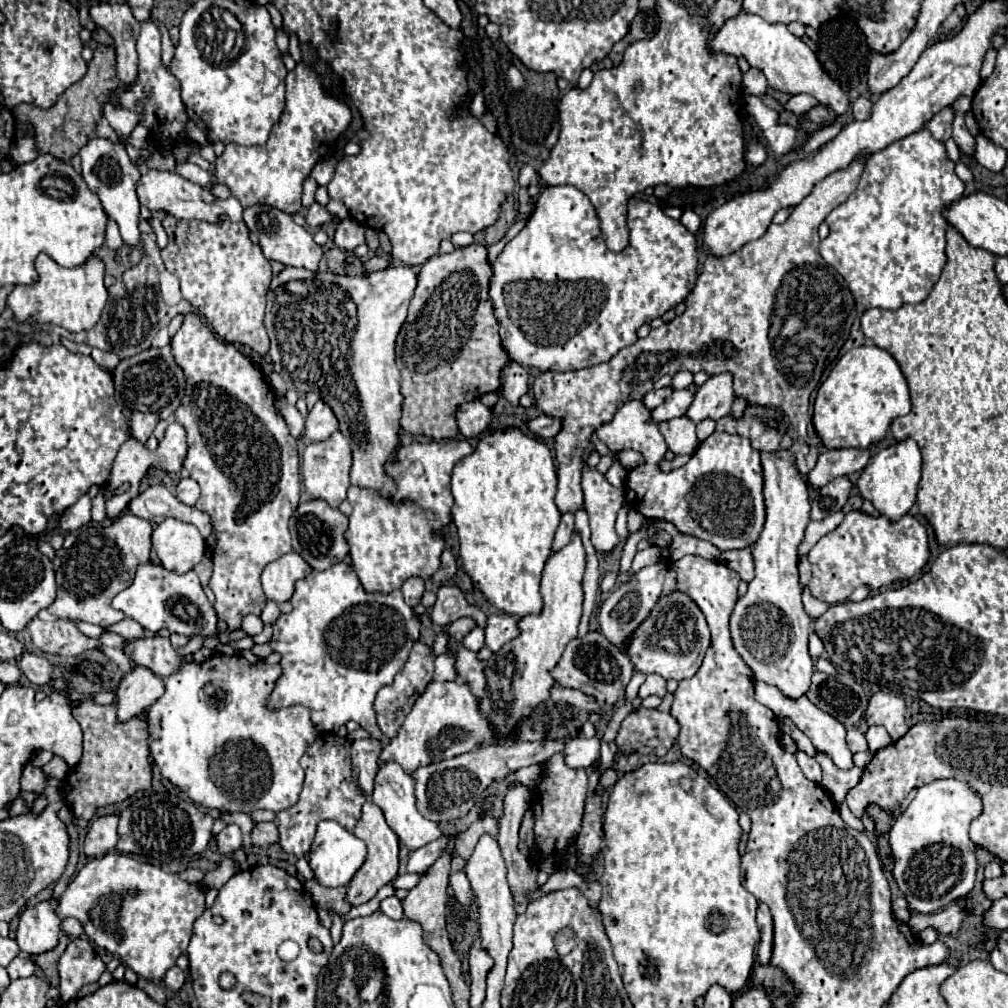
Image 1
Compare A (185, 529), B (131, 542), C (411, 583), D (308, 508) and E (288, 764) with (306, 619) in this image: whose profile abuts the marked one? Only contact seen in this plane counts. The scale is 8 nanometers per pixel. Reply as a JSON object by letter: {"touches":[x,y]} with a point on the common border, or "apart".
{"A":"apart","B":"apart","C":{"touches":[405,601]},"D":{"touches":[330,566]},"E":{"touches":[291,705]}}

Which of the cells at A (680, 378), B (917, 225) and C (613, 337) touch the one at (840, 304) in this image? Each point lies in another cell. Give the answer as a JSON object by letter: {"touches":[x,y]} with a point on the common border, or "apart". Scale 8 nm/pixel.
{"A":{"touches":[684,369]},"B":{"touches":[838,273]},"C":{"touches":[591,365]}}

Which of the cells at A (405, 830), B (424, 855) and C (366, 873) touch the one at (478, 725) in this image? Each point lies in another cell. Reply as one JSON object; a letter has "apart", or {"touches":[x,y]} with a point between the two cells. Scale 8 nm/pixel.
{"A":{"touches":[399,764]},"B":"apart","C":"apart"}

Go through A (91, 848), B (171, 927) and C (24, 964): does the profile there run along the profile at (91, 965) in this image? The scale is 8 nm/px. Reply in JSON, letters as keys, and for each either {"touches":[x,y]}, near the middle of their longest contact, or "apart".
{"A":"apart","B":{"touches":[93,944]},"C":"apart"}

